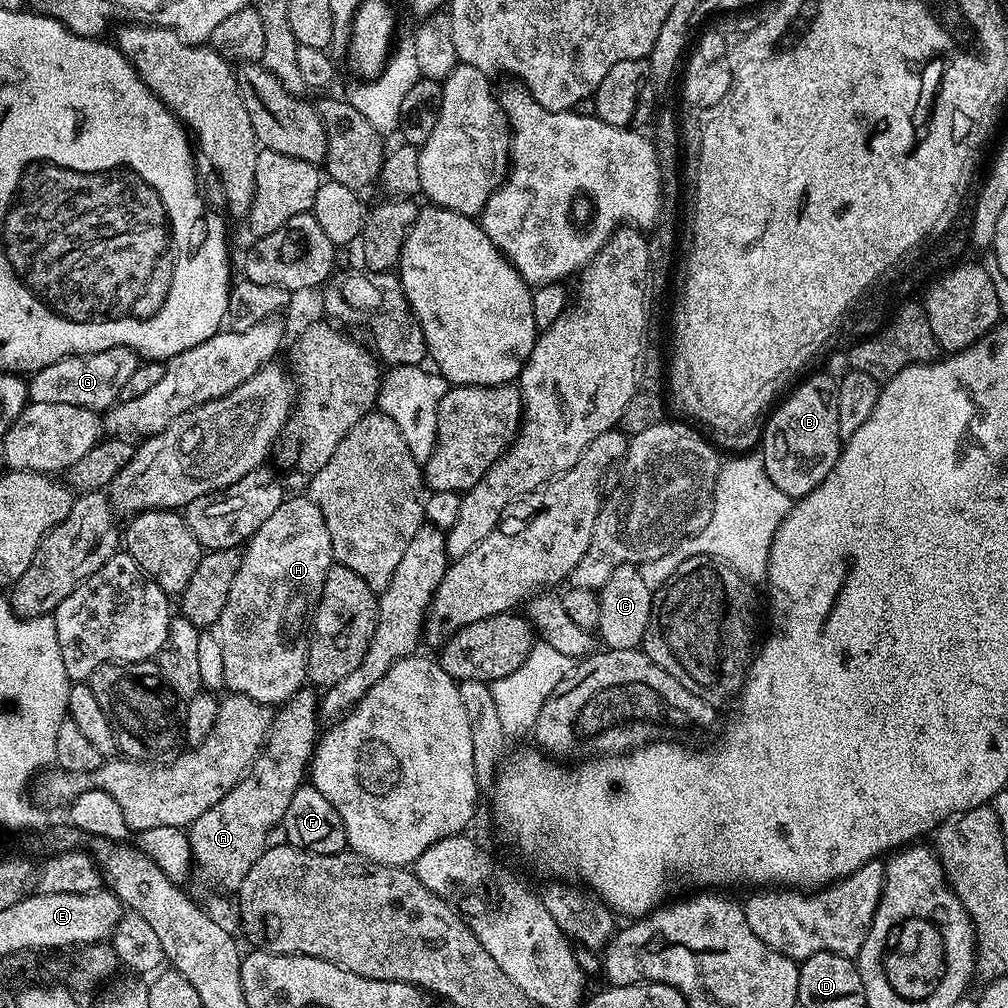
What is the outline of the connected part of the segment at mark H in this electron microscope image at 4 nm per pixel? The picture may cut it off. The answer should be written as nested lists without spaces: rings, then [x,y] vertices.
[[[301,494],[293,500],[285,498],[246,547],[218,621],[223,687],[259,704],[280,706],[306,680],[310,625],[320,587],[334,563],[330,530],[326,530],[322,510]]]

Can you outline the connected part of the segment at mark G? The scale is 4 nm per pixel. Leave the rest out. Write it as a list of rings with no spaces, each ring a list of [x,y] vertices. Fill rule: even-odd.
[[[111,348],[91,352],[85,356],[67,356],[42,370],[31,373],[26,380],[26,396],[34,404],[54,402],[103,414],[120,400],[122,386],[126,378],[134,374],[137,363],[136,353],[131,352],[129,348]]]

